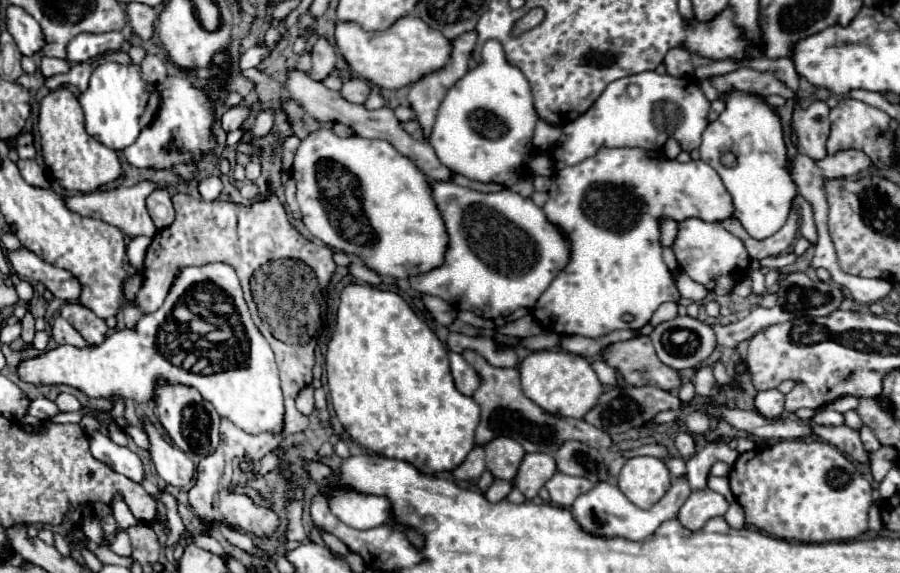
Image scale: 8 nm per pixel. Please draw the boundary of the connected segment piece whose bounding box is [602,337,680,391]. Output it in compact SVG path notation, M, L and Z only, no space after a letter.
M650 337L612 343L604 349L602 361L616 369L628 385L654 385L664 391L680 387L678 371L658 363Z

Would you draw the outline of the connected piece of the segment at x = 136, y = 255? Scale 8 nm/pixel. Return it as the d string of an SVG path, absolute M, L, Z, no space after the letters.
M138 235L138 237L132 237L130 239L130 243L126 247L126 255L128 255L130 267L142 271L142 267L144 267L144 255L146 255L148 245L150 245L150 237Z

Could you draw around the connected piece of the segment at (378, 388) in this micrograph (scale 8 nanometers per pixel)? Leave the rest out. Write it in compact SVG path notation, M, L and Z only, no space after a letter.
M348 283L342 289L342 293L340 293L340 305L338 305L338 313L336 313L336 327L334 327L332 339L328 341L328 351L326 351L326 379L328 379L328 395L330 395L330 401L334 405L336 417L344 425L344 429L362 447L366 447L366 449L370 449L370 451L374 451L378 455L384 455L384 457L390 457L390 459L408 461L414 467L418 467L418 471L428 473L428 475L434 475L434 473L452 471L454 467L458 467L458 463L462 463L466 459L466 455L474 447L474 431L478 427L478 415L480 415L478 403L472 397L462 395L454 387L454 377L452 377L452 371L450 371L448 351L446 351L444 343L412 311L412 307L398 293L394 293L394 291L382 291L382 289L376 289L376 287L370 287L370 285L358 285L358 283Z

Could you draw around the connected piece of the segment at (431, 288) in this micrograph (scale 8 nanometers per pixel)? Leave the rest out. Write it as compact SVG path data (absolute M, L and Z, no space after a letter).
M438 181L432 183L432 191L438 209L446 221L450 245L442 267L432 269L424 275L410 277L412 289L424 295L436 295L456 305L458 311L472 311L482 319L508 317L510 313L514 313L514 309L534 307L542 291L546 291L554 275L558 275L558 271L566 267L566 259L570 259L570 243L566 243L566 237L552 223L546 223L546 215L542 215L542 209L536 207L532 199L518 195L512 189L502 189L498 193L480 193L458 187L452 181Z

